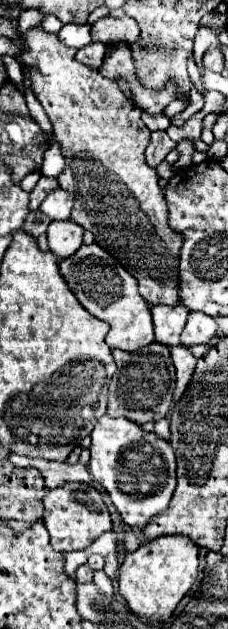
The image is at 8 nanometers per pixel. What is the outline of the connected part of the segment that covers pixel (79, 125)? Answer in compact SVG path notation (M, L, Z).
M31 28L27 34L25 34L25 52L17 58L23 66L27 66L31 70L31 80L33 80L33 92L37 96L37 100L41 102L41 106L45 108L51 124L53 124L53 134L55 134L55 140L59 142L61 146L61 154L65 156L67 164L65 164L65 170L59 174L59 186L63 190L69 190L73 196L75 196L75 204L73 204L73 212L71 212L71 220L75 220L77 224L81 224L85 230L91 230L93 236L95 236L95 242L101 244L109 254L113 254L139 282L139 294L149 302L149 304L165 304L165 306L179 306L181 304L181 298L179 298L179 252L181 252L181 244L183 244L183 236L177 234L175 230L169 228L169 210L167 210L167 202L163 198L163 190L159 188L159 176L153 168L147 166L145 162L145 148L149 144L149 130L147 126L143 124L141 120L141 114L139 112L133 112L133 104L129 104L129 100L125 98L125 94L119 90L117 84L113 84L113 80L105 80L103 76L97 76L97 72L93 72L89 66L85 64L79 64L73 60L75 56L75 48L69 48L69 46L63 46L55 34L47 34L43 32L41 28Z

